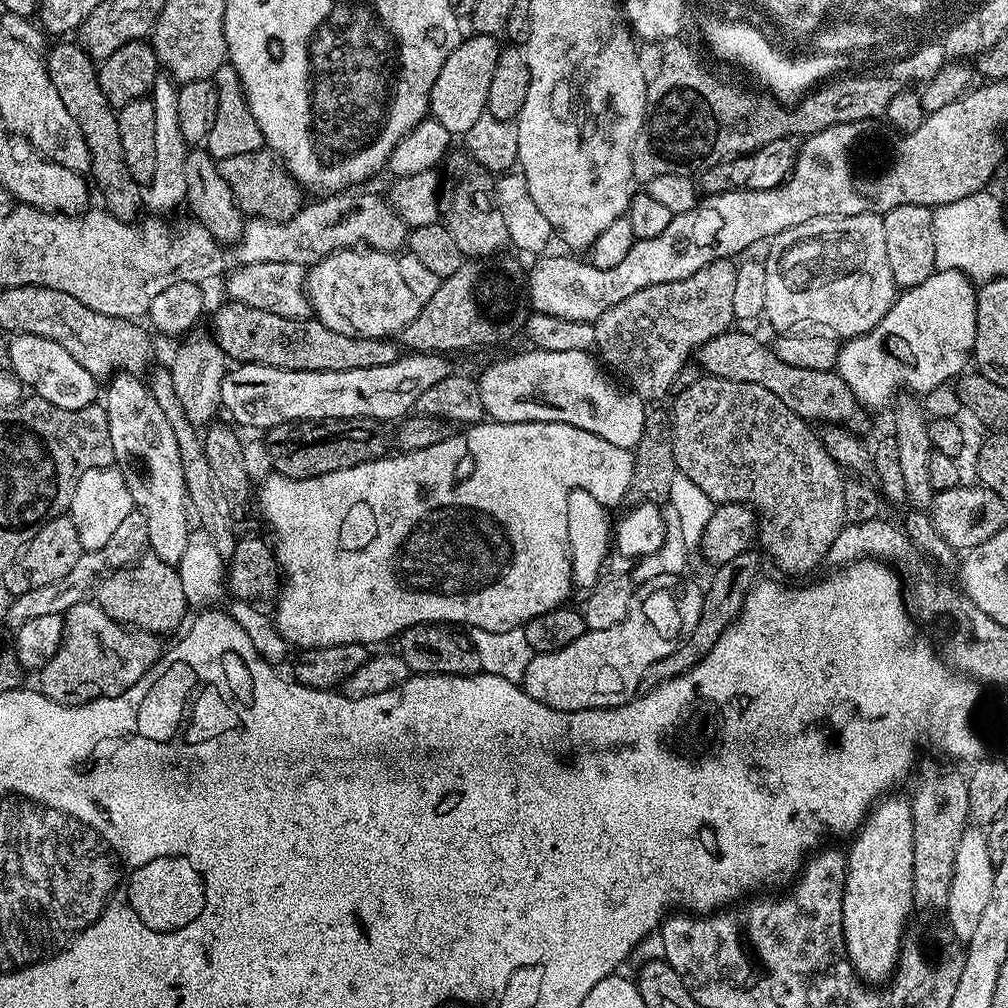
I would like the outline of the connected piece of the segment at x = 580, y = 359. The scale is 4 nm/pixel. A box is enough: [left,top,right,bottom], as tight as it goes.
[478,348,648,450]

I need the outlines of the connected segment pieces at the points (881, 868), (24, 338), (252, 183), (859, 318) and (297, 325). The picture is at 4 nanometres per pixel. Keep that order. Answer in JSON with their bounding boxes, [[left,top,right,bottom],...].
[[840,794,914,986],[8,334,97,410],[219,150,306,220],[762,212,897,338],[212,302,402,372]]

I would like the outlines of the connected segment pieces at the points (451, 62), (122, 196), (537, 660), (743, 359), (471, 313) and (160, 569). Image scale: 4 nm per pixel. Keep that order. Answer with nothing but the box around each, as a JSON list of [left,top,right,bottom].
[[426,34,501,134],[46,42,142,221],[522,574,704,712],[694,330,866,430],[399,254,530,354],[94,554,190,632]]

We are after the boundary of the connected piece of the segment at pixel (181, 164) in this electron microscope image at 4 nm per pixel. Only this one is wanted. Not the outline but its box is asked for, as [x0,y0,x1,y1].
[146,75,190,214]

